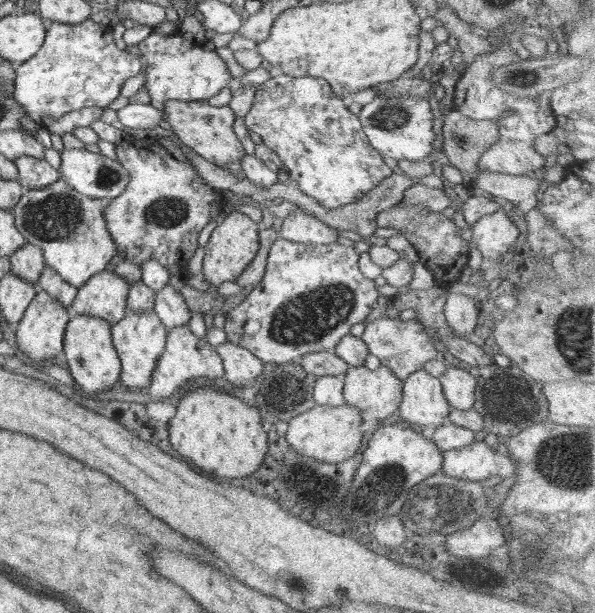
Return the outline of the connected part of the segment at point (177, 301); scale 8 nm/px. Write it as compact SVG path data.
M167 284L155 292L153 310L167 328L167 332L177 326L188 325L191 319L191 311L180 291L177 292Z

